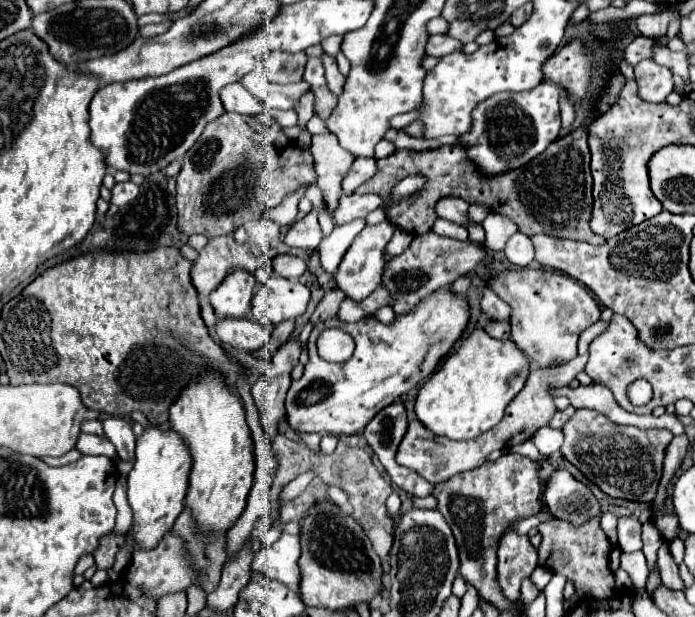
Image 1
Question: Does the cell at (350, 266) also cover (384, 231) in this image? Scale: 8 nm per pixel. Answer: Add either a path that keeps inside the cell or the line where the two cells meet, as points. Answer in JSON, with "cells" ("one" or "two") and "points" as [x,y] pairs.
{"cells":"one","points":[[350,262]]}

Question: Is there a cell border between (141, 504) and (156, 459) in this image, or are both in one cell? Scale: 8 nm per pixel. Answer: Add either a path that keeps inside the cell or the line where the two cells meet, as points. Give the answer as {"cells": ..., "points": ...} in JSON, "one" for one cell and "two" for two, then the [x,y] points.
{"cells":"one","points":[[152,482]]}

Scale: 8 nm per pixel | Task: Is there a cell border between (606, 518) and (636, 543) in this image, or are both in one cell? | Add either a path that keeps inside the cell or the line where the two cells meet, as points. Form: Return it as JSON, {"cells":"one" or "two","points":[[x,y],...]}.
{"cells":"two","points":[[619,517],[617,523],[617,535],[619,538],[620,546]]}

